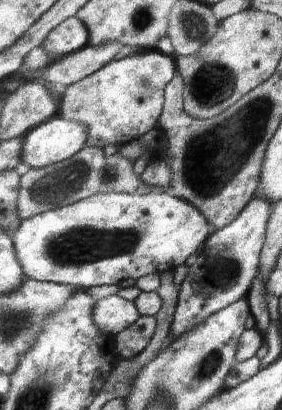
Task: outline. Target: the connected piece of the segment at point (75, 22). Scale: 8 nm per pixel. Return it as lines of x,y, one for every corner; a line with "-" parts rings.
74,16
52,31
44,47
52,57
59,60
92,44
90,29
80,17

